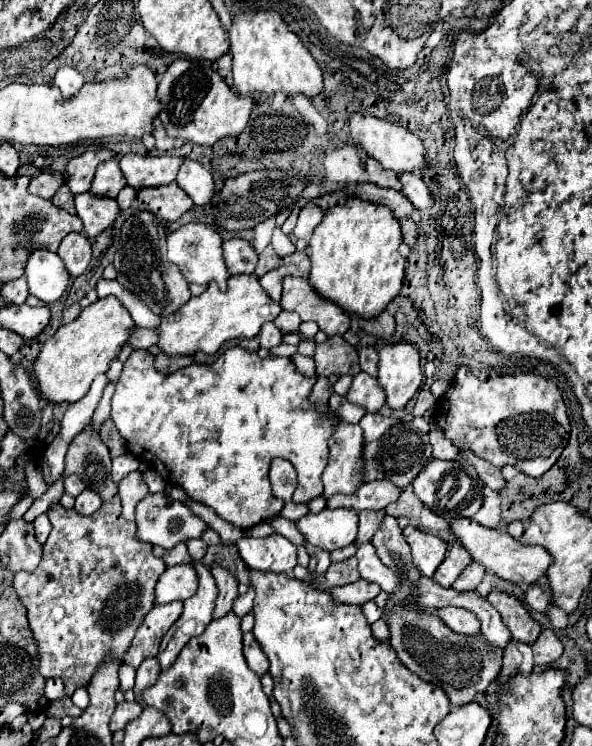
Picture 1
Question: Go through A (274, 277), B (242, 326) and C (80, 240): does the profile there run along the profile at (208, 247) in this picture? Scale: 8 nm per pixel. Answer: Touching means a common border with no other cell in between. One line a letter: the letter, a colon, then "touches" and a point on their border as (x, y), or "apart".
A: apart
B: touches (218, 284)
C: apart

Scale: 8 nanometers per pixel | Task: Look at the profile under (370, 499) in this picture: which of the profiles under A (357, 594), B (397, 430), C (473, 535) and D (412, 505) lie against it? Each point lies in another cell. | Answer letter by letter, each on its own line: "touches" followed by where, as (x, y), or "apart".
A: apart
B: touches (386, 479)
C: apart
D: touches (394, 500)

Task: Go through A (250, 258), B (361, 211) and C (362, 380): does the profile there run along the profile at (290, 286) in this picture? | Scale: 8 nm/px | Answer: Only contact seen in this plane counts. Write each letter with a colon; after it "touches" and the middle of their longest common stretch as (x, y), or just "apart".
A: apart
B: touches (327, 298)
C: apart

